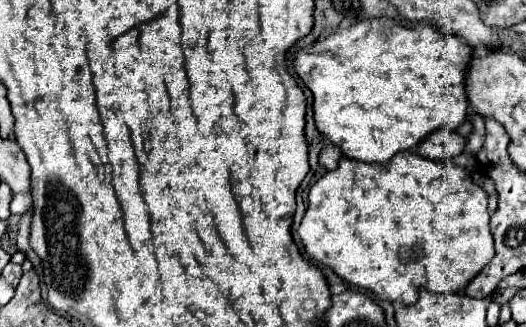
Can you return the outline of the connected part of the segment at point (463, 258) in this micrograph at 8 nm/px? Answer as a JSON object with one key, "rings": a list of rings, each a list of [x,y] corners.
{"rings":[[[401,151],[397,153],[391,161],[387,163],[363,163],[363,161],[355,161],[349,157],[341,157],[339,167],[325,173],[309,191],[309,207],[305,211],[305,217],[301,221],[299,227],[299,237],[305,245],[305,251],[309,257],[313,257],[315,261],[331,267],[341,279],[345,279],[347,283],[353,283],[357,287],[365,287],[369,291],[373,291],[379,299],[383,301],[399,301],[401,305],[413,305],[419,297],[419,289],[427,289],[433,293],[443,293],[443,295],[451,295],[451,293],[459,293],[461,289],[465,289],[465,285],[475,279],[481,269],[491,261],[491,257],[495,257],[495,249],[493,249],[493,237],[489,231],[489,211],[487,211],[487,193],[471,179],[471,173],[459,165],[455,165],[453,161],[431,161],[425,157],[419,157],[413,151]]]}

